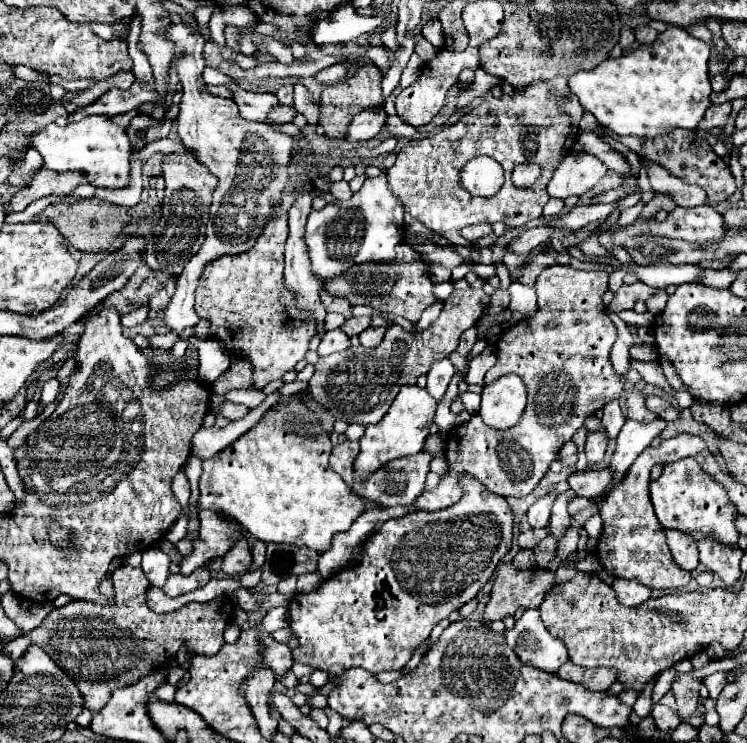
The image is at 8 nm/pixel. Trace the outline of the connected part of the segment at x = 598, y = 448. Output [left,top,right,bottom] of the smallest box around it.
[586,426,608,464]

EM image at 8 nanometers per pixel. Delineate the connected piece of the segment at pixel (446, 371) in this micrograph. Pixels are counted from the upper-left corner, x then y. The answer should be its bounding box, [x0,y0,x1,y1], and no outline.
[426,360,454,400]

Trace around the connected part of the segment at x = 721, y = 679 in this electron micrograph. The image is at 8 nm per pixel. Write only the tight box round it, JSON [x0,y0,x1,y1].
[704,672,726,698]

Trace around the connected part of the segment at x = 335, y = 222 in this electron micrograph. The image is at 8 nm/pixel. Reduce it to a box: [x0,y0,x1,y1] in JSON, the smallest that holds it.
[306,174,404,280]

